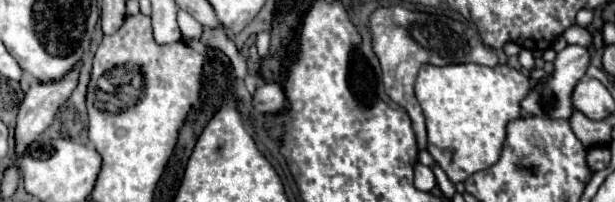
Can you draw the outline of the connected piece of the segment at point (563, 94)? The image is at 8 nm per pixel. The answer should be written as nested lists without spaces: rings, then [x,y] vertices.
[[[567,45],[563,51],[557,53],[555,59],[555,73],[547,81],[539,81],[531,87],[531,93],[523,99],[521,107],[525,113],[535,115],[535,117],[549,117],[549,119],[569,119],[573,109],[571,109],[571,93],[575,89],[575,83],[585,75],[589,67],[589,49],[581,45]]]

